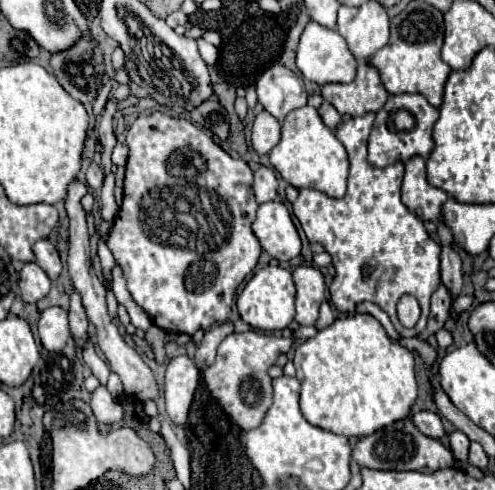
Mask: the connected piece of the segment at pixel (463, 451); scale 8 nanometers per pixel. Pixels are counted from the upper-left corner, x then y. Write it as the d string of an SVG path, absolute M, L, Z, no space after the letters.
M455 429L453 433L449 433L449 447L455 455L455 459L459 461L467 461L467 453L469 453L469 439L463 431Z

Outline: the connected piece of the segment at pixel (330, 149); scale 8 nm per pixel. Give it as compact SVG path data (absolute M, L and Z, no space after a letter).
M299 107L293 109L283 125L281 125L281 141L279 145L269 153L273 169L295 189L313 187L329 197L343 197L347 189L347 151L343 143L335 137L335 133L321 121L315 107Z

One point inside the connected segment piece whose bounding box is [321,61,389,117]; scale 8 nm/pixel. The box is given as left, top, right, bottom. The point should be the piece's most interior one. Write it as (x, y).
(365, 94)

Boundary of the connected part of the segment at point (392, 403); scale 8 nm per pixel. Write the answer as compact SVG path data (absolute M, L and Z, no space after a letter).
M345 315L295 349L297 379L301 383L301 411L311 425L345 437L365 437L373 431L405 419L417 399L413 353L399 341L391 341L383 325L371 315Z

